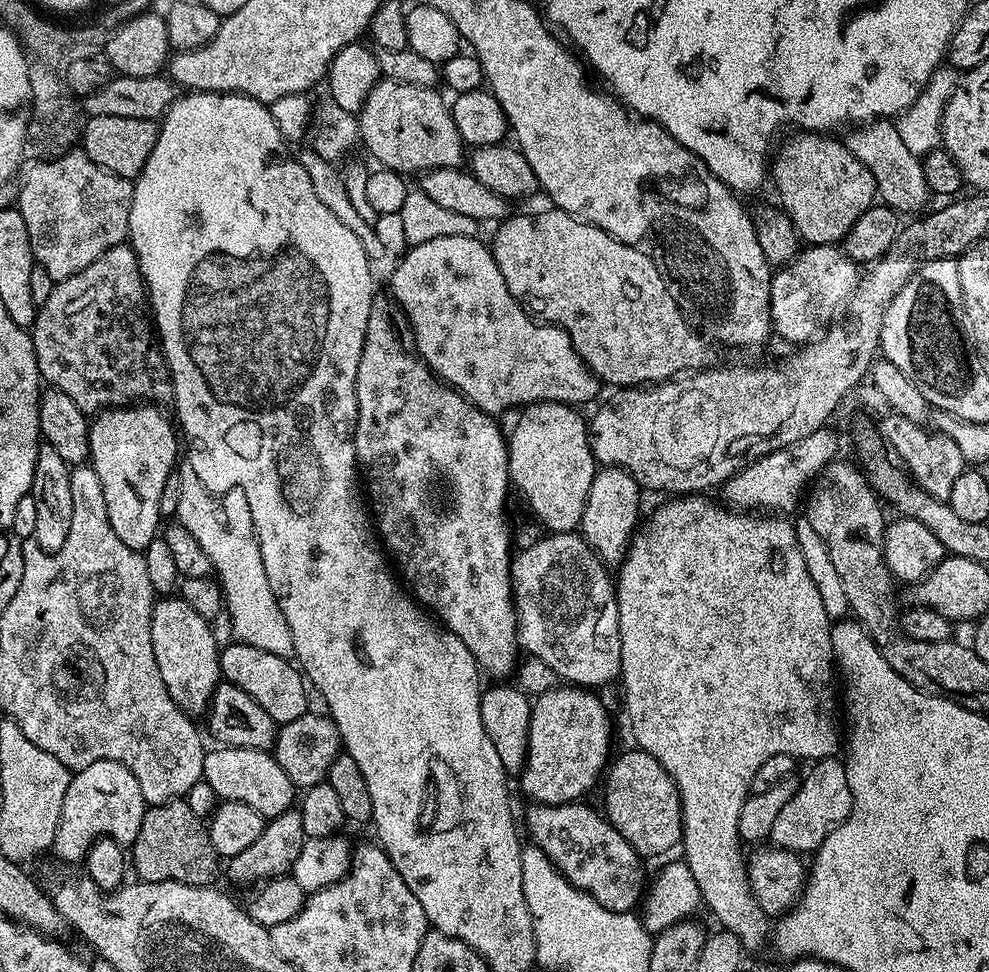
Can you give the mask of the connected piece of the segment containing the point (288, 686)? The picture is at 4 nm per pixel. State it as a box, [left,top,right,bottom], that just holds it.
[220,642,307,726]

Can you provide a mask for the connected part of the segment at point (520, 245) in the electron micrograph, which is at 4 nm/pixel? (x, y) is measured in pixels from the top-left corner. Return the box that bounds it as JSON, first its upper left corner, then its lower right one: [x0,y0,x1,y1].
[490,210,684,386]

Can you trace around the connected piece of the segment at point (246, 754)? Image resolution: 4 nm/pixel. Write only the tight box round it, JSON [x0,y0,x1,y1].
[203,746,298,818]

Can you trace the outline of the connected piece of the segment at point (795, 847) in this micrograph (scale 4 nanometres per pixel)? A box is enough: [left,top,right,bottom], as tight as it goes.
[771,758,852,854]

